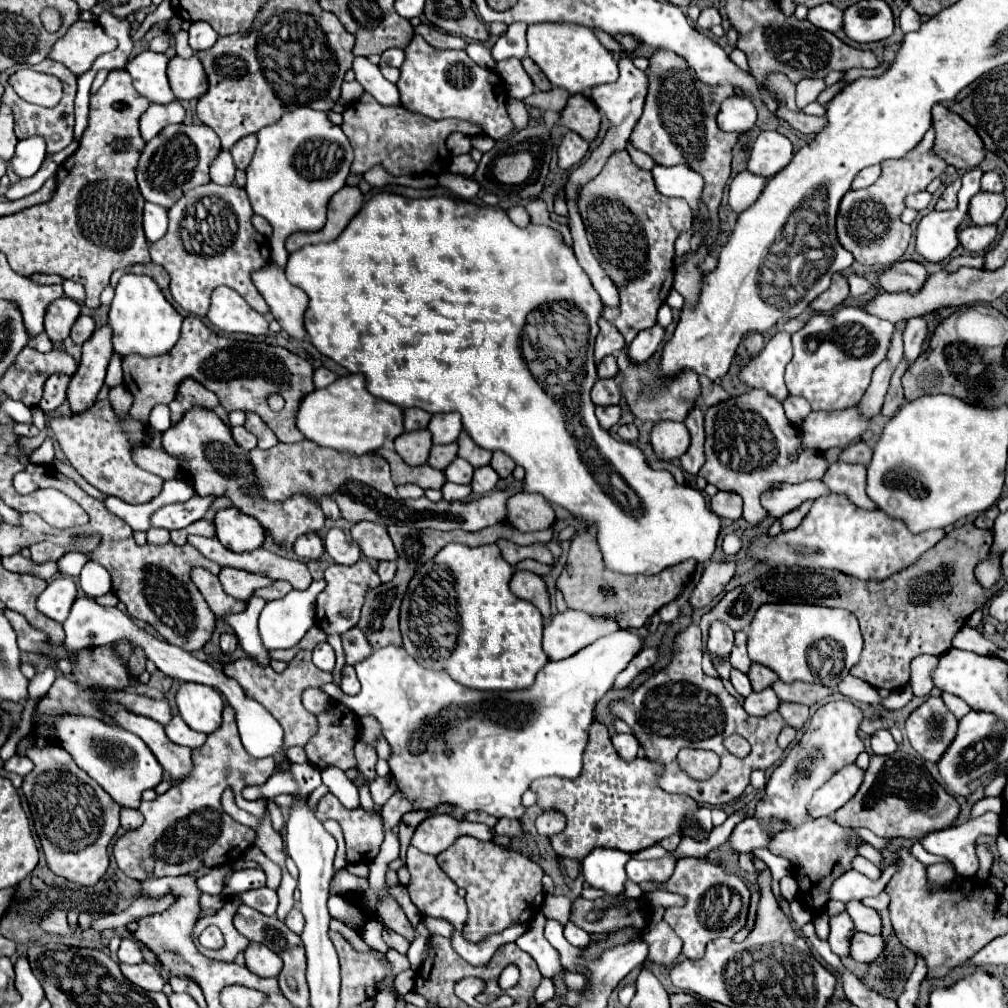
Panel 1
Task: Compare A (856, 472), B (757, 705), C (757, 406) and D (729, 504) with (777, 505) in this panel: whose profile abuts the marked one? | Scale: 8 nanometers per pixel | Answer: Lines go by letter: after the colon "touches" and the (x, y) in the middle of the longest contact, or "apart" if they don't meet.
A: touches (825, 485)
B: apart
C: touches (781, 483)
D: apart

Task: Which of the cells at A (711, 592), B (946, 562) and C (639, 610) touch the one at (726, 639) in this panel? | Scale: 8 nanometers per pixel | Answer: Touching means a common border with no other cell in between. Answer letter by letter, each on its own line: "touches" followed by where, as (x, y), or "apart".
A: apart
B: touches (724, 624)
C: apart

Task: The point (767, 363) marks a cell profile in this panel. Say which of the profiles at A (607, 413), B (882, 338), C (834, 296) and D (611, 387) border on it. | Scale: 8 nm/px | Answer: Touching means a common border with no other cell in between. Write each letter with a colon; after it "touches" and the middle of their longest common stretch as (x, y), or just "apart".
A: apart
B: touches (786, 365)
C: apart
D: apart

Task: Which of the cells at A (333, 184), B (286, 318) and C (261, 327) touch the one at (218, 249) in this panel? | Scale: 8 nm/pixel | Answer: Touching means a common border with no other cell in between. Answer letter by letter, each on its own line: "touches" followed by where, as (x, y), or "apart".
A: touches (248, 200)
B: touches (260, 292)
C: touches (238, 294)

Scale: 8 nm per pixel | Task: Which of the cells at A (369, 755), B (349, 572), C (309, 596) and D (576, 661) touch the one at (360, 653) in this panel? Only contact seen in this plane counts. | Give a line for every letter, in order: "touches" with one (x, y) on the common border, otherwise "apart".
A: apart
B: touches (341, 643)
C: apart
D: touches (364, 659)

